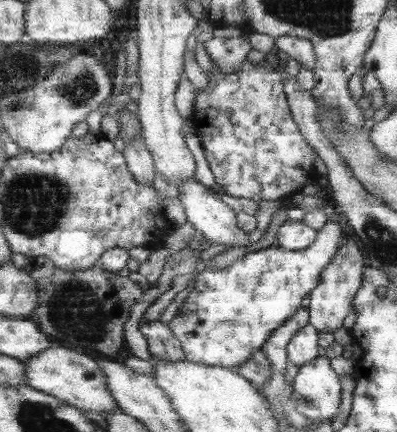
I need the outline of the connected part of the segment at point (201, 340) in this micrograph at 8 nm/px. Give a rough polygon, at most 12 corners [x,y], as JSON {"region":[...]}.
{"region":[[269,246],[202,271],[169,323],[187,360],[264,351],[344,246]]}

